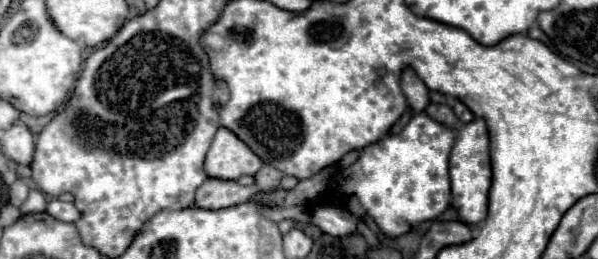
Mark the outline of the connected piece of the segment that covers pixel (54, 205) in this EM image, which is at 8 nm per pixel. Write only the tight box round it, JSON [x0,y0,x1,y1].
[47,199,79,223]

